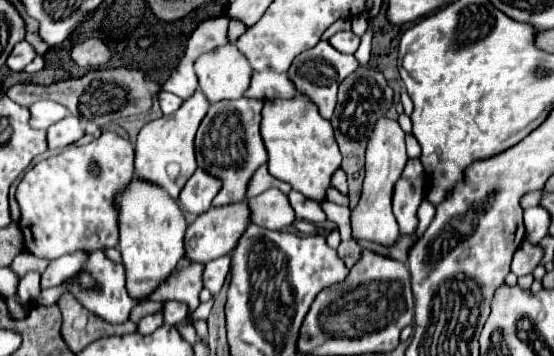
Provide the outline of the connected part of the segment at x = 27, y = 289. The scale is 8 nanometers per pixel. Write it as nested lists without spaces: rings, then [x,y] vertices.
[[[28,273],[20,279],[18,283],[18,291],[16,291],[18,299],[28,305],[30,301],[34,301],[40,295],[40,273]]]

